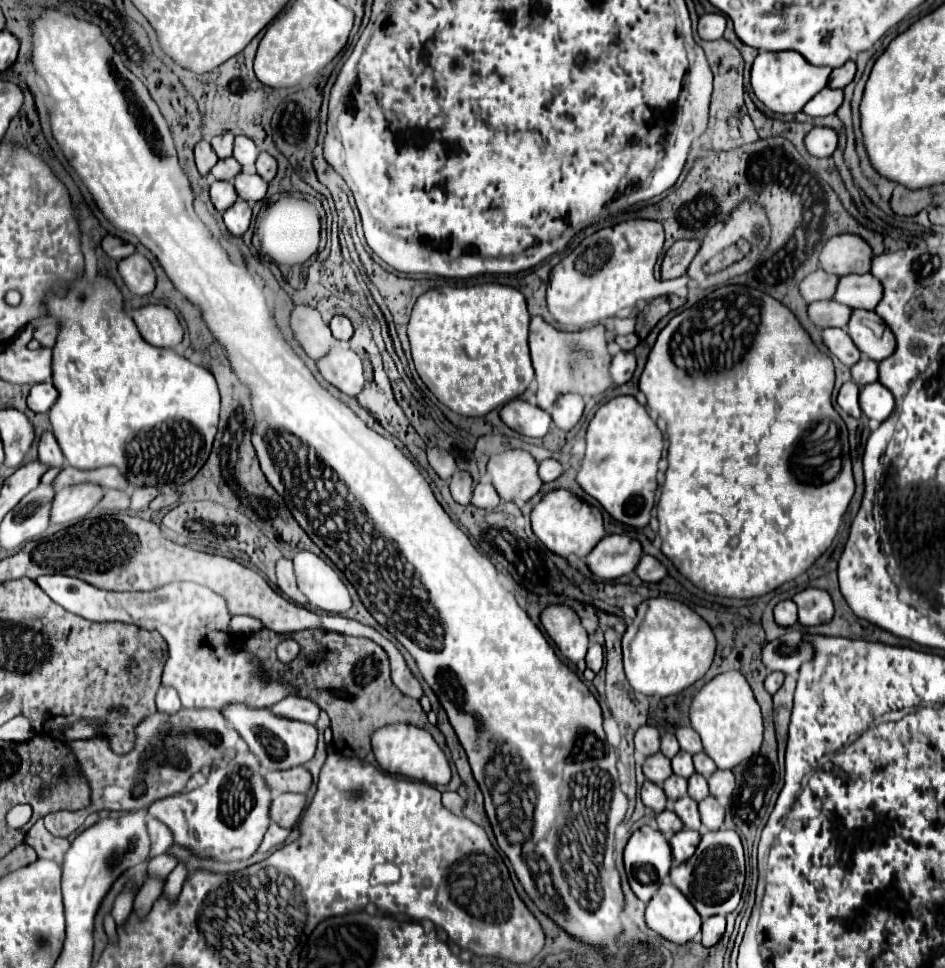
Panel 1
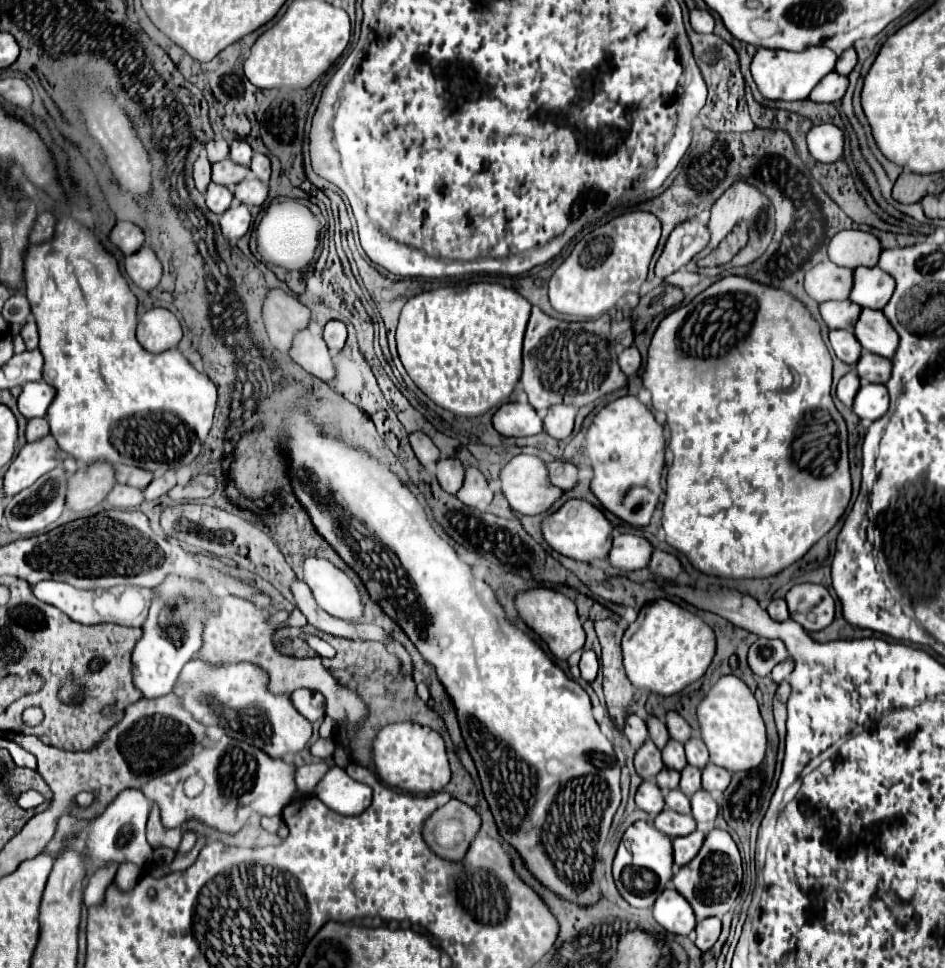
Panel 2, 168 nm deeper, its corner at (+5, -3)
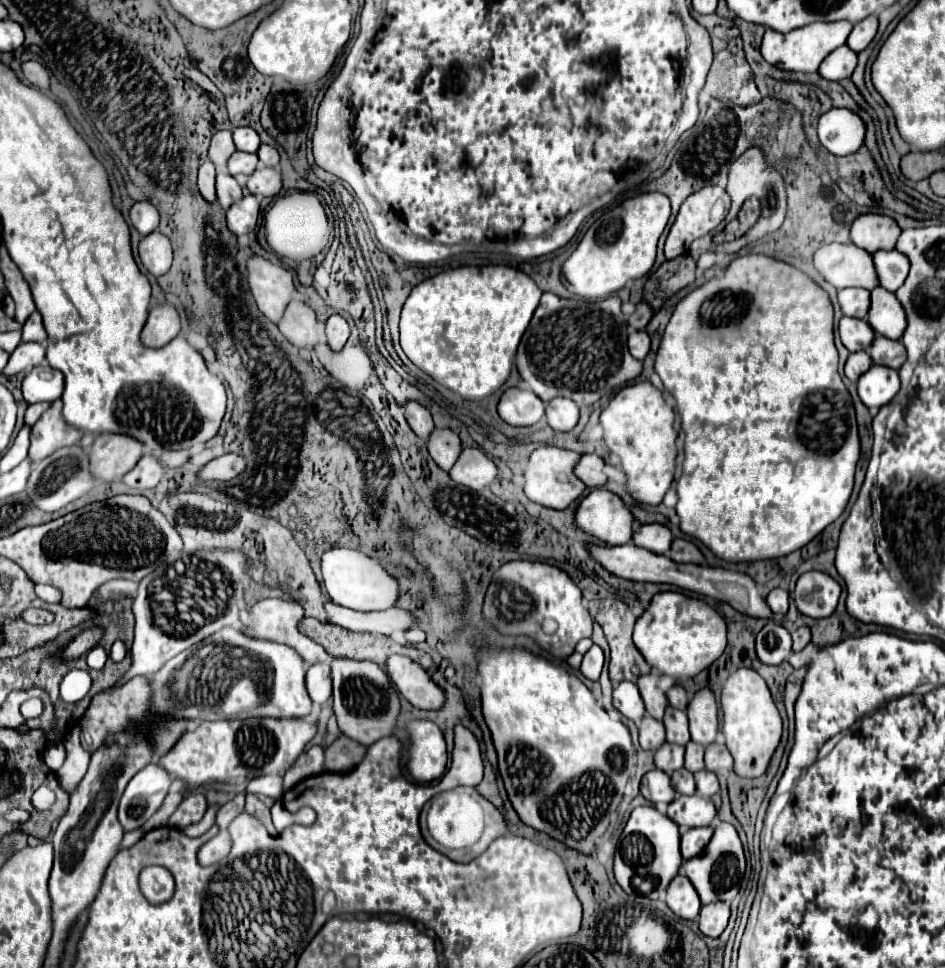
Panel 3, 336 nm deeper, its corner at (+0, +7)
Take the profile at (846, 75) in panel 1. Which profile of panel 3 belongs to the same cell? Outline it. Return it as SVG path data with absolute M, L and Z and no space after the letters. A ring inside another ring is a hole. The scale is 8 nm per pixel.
M870 15L866 19L862 19L858 25L854 25L850 37L848 37L848 47L856 53L860 53L862 49L866 49L870 45L870 41L874 39L878 31L878 17L876 15Z

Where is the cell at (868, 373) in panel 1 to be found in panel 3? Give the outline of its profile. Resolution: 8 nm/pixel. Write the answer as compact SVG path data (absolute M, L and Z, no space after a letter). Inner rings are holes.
M878 335L870 347L870 357L876 365L900 369L906 361L906 347L902 345L902 341L892 341L888 337Z

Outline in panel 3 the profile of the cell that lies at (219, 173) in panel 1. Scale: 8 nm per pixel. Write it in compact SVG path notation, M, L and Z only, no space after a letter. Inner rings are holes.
M236 151L230 161L228 161L228 173L230 175L252 175L254 169L258 165L258 157L244 153L244 151Z

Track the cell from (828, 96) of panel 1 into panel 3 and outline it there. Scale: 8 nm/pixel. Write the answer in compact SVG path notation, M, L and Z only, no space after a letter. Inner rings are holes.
M842 45L834 53L830 53L826 61L822 61L818 73L830 81L840 81L850 77L854 67L856 67L856 53L848 45Z

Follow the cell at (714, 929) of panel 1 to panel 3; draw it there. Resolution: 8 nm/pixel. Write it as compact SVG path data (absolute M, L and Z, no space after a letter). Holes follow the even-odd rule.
M714 901L714 905L704 905L700 911L698 927L706 937L720 937L728 925L730 905L722 905L722 901Z

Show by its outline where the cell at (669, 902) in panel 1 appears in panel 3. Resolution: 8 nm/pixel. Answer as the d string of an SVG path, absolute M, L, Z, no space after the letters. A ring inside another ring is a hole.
M682 873L670 881L666 903L672 909L672 913L682 919L696 919L700 913L700 897L690 885L690 879Z

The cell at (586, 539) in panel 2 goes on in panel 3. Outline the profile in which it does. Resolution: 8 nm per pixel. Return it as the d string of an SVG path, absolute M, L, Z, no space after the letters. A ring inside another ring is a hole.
M594 489L584 497L576 511L576 523L606 545L626 545L634 533L634 515L618 495L606 489Z

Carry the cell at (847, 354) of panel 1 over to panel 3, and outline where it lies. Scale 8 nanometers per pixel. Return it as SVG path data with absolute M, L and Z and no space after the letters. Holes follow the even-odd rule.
M842 317L840 319L840 339L848 351L868 351L874 341L874 329L864 319Z

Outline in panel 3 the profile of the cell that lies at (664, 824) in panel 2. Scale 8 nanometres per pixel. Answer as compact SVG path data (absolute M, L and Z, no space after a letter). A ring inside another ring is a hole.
M680 795L668 805L668 817L680 827L708 827L716 817L716 807L710 799Z

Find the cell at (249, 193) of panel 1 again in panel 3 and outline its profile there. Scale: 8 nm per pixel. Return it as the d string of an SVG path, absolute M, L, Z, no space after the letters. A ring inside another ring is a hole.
M264 167L264 169L256 169L250 179L248 179L248 191L252 195L262 195L262 197L274 197L280 193L282 189L282 175L278 169L270 169L270 167Z

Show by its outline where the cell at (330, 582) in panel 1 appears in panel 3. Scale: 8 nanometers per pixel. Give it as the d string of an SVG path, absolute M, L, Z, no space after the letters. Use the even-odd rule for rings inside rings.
M330 549L322 555L322 577L328 597L348 609L354 611L384 611L396 605L400 597L398 579L386 571L380 561L368 557L356 549Z

